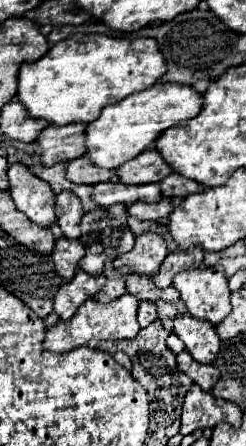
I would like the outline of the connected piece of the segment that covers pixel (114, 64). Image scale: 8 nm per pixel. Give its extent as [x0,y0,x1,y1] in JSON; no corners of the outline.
[18,33,166,125]

